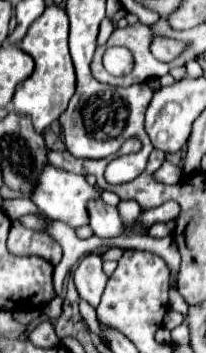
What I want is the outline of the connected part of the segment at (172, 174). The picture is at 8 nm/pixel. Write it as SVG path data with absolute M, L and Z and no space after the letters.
M165 161L154 173L154 179L168 185L178 183L183 177L183 167L179 164L172 164Z

